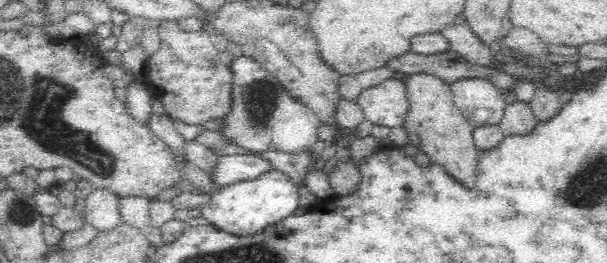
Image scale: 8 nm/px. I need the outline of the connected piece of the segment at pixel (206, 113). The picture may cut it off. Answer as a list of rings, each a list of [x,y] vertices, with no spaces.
[[[159,21],[160,47],[147,56],[147,64],[143,70],[143,80],[152,82],[156,93],[161,100],[166,115],[189,125],[205,124],[207,121],[220,119],[231,108],[230,96],[232,91],[233,73],[230,66],[220,60],[220,51],[213,44],[211,33],[200,28],[198,31],[185,31],[179,27],[178,21]]]

